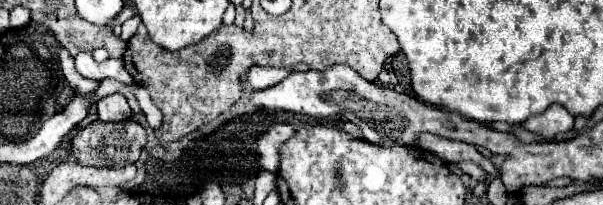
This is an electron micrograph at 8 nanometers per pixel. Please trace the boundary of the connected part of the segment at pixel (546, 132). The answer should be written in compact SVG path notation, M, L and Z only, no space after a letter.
M552 104L546 112L530 116L524 122L524 128L538 134L540 142L548 142L548 140L556 138L558 134L564 134L564 132L572 130L572 126L574 126L572 114L560 104Z

